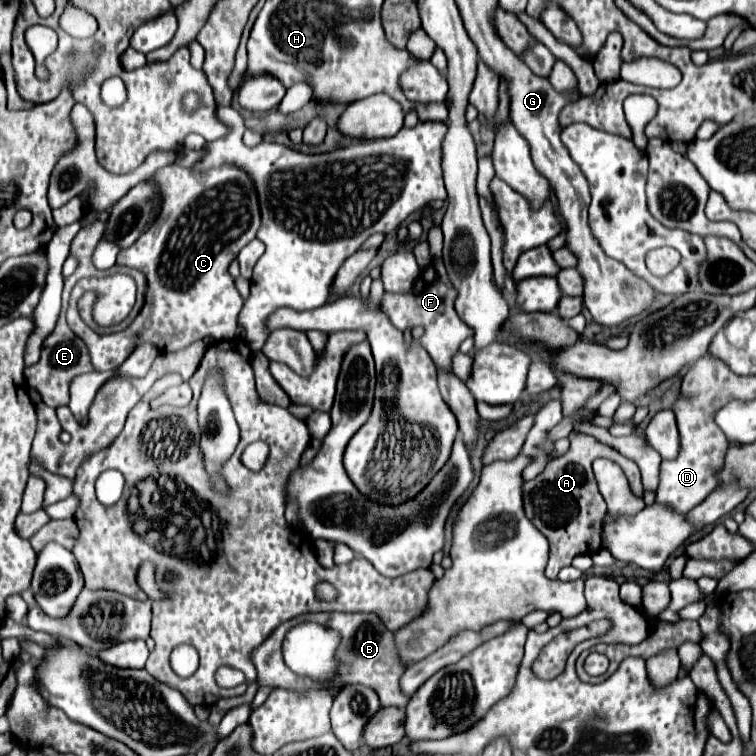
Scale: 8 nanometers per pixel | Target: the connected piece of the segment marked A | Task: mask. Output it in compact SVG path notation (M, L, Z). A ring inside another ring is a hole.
M573 432L569 438L571 438L569 450L557 460L551 460L535 480L523 484L525 514L539 528L539 532L543 532L549 540L551 558L545 568L547 578L557 578L559 570L565 566L571 566L577 554L591 554L601 548L601 520L607 514L607 504L599 494L599 488L591 470L591 462L595 458L603 456L617 462L625 472L625 476L629 478L631 492L637 498L643 498L641 474L633 460L625 458L609 444L599 442L595 436Z

